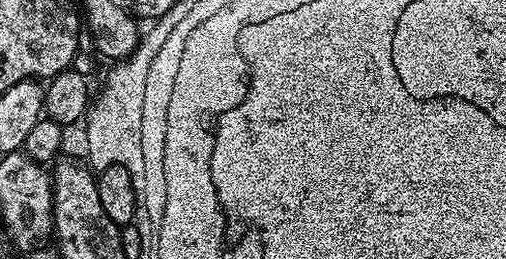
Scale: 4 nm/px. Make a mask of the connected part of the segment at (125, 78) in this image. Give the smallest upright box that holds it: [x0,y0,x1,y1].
[84,17,177,171]

